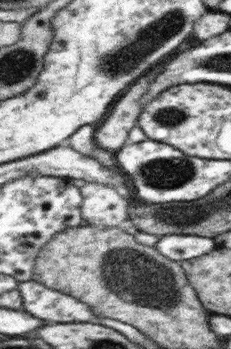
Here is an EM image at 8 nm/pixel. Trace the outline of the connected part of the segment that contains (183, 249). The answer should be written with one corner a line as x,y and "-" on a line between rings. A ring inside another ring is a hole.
169,234
163,236
154,248
169,260
177,262
199,258
215,248
211,238
203,236
183,236
183,234

